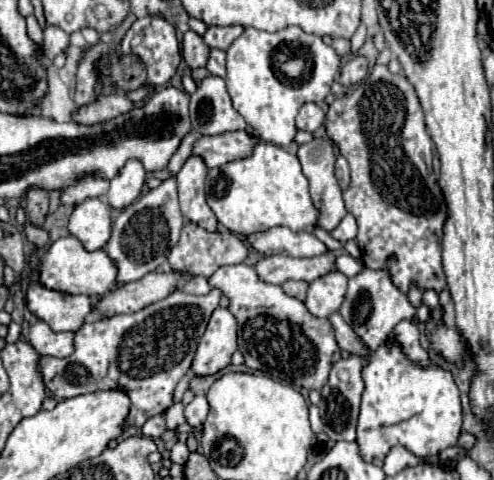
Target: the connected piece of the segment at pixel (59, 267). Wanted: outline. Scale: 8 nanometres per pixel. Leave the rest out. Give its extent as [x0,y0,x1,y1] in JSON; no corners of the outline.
[39,235,117,297]

